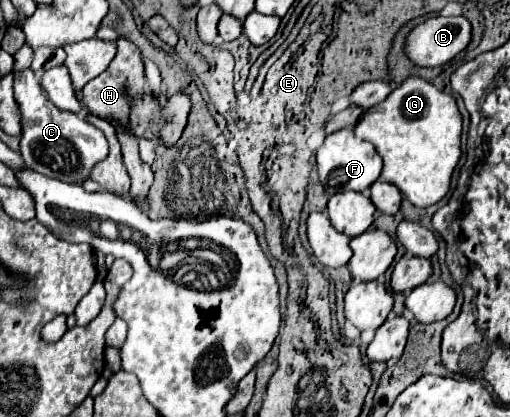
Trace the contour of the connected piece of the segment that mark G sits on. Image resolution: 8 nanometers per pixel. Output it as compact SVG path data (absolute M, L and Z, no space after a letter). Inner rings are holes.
M408 77L384 103L370 107L360 117L354 133L378 149L384 159L382 179L396 185L416 207L434 205L450 191L452 173L462 155L462 115L454 97L436 89L430 81Z

